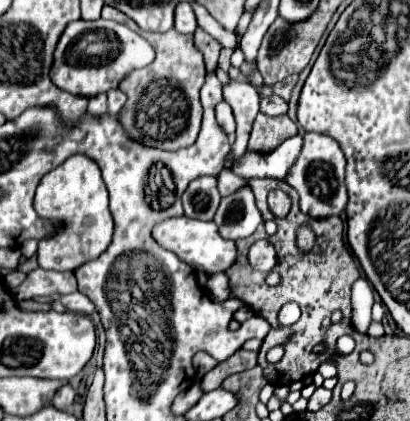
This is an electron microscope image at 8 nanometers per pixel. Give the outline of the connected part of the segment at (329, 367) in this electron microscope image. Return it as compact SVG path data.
M334 356L332 358L328 358L326 362L322 362L320 366L318 366L318 370L316 370L318 374L322 374L324 378L334 378L336 374L338 374L338 368L336 368L336 362L334 362Z

